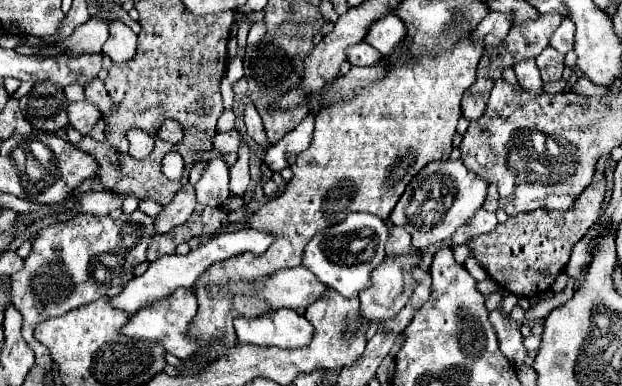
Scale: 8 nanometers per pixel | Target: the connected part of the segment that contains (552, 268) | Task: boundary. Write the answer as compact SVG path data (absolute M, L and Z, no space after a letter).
M596 174L586 192L578 196L572 212L538 210L528 214L516 214L510 216L504 224L498 224L496 230L470 238L466 246L470 248L472 258L480 262L480 266L488 272L492 280L498 282L500 288L516 296L546 294L550 290L550 284L568 264L572 246L580 242L586 232L596 224L600 216L600 206L604 202L604 184L604 178L598 178Z

